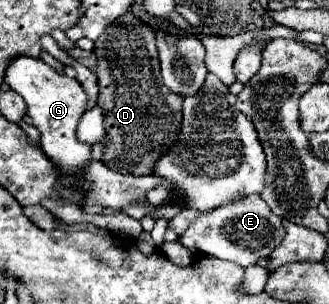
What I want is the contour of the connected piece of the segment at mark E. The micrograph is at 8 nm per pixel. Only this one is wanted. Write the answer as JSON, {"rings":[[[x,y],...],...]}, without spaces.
{"rings":[[[251,195],[235,199],[231,205],[223,205],[219,209],[199,215],[197,219],[191,221],[191,225],[179,237],[179,241],[195,255],[197,253],[213,255],[219,259],[233,261],[241,267],[249,267],[259,263],[259,259],[269,257],[271,251],[283,241],[283,237],[285,237],[283,219],[279,219],[271,211],[271,207],[261,199],[261,195]]]}

